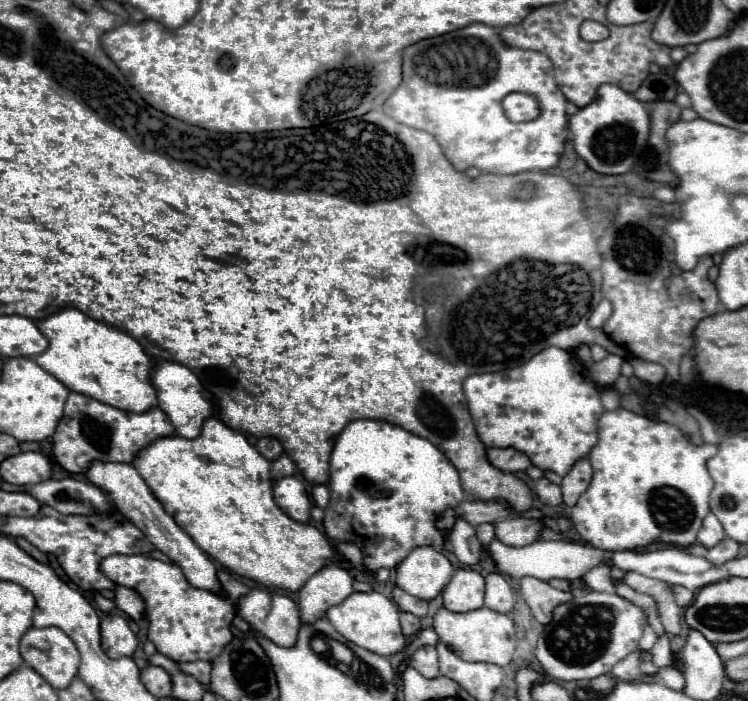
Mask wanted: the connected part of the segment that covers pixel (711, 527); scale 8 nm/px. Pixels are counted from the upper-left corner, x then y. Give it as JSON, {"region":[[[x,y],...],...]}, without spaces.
{"region":[[[707,514],[705,520],[703,520],[703,526],[699,530],[699,536],[697,536],[697,542],[701,542],[701,546],[705,548],[713,548],[717,546],[721,540],[725,538],[725,530],[721,526],[721,522],[717,520],[715,514]]]}

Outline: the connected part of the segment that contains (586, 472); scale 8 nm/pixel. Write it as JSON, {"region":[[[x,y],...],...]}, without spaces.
{"region":[[[585,458],[579,460],[579,462],[571,468],[571,472],[563,478],[563,482],[561,482],[563,502],[565,502],[567,506],[575,506],[577,500],[579,500],[579,496],[587,490],[591,478],[593,478],[591,464],[589,464]]]}

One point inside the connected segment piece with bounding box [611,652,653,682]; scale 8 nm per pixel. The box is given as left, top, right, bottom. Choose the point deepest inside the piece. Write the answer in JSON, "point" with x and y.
{"point":[627,670]}

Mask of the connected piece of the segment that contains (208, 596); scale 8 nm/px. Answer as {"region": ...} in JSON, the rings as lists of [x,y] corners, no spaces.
{"region":[[[151,550],[149,554],[135,554],[135,556],[107,556],[101,562],[103,574],[113,580],[115,584],[133,588],[141,594],[147,608],[149,630],[147,638],[155,644],[157,652],[163,656],[181,662],[195,662],[195,660],[213,660],[221,650],[233,640],[231,622],[237,614],[235,600],[241,594],[247,594],[249,588],[235,580],[229,572],[219,570],[217,580],[221,582],[221,594],[213,594],[211,590],[193,588],[181,568],[173,564],[163,552]]]}

